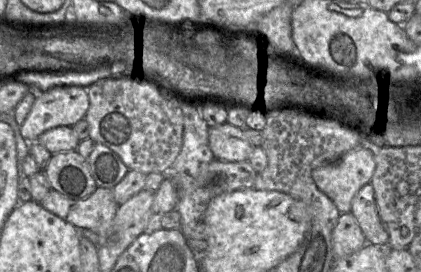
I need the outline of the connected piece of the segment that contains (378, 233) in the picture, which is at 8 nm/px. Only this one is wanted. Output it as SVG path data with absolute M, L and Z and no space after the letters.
M365 184L353 197L351 214L359 224L367 243L388 248L388 233L378 215L374 188Z

